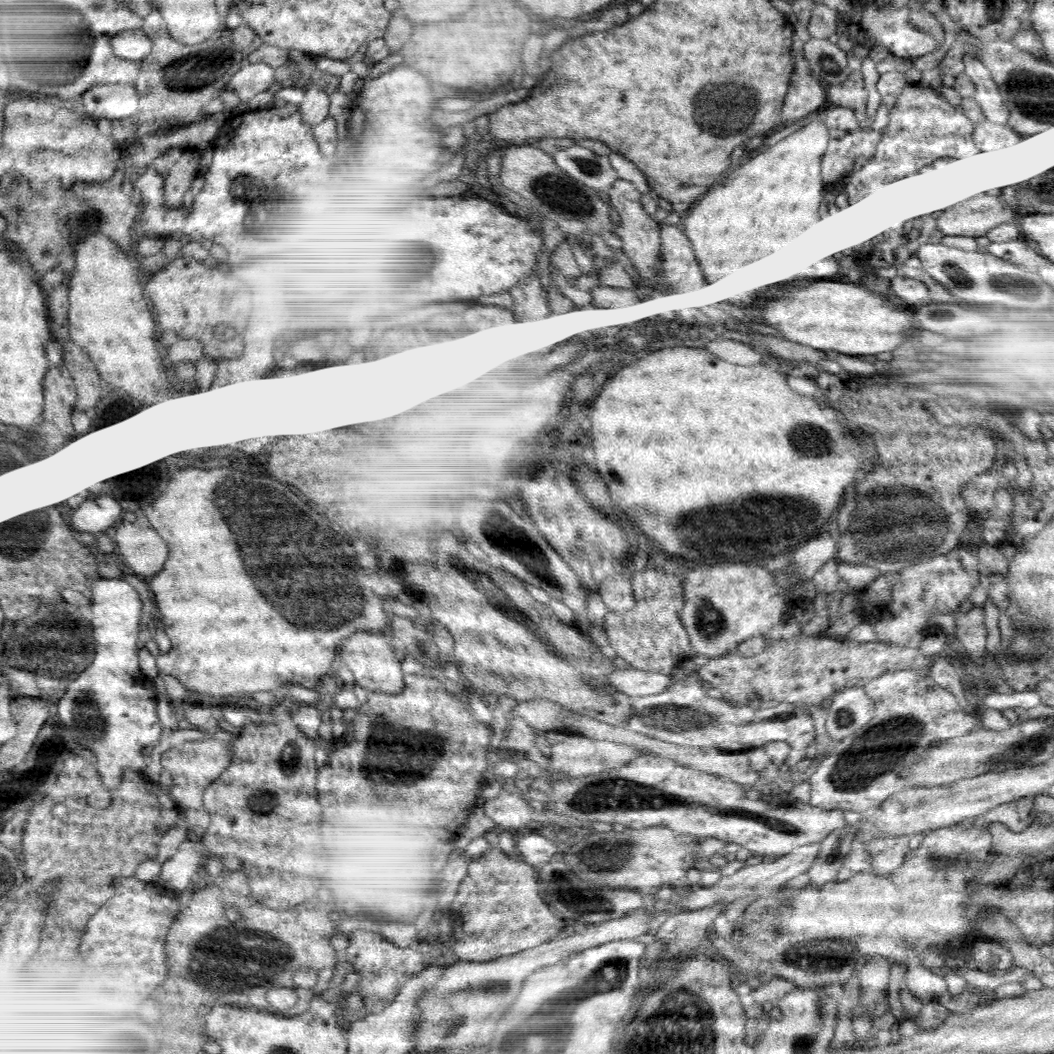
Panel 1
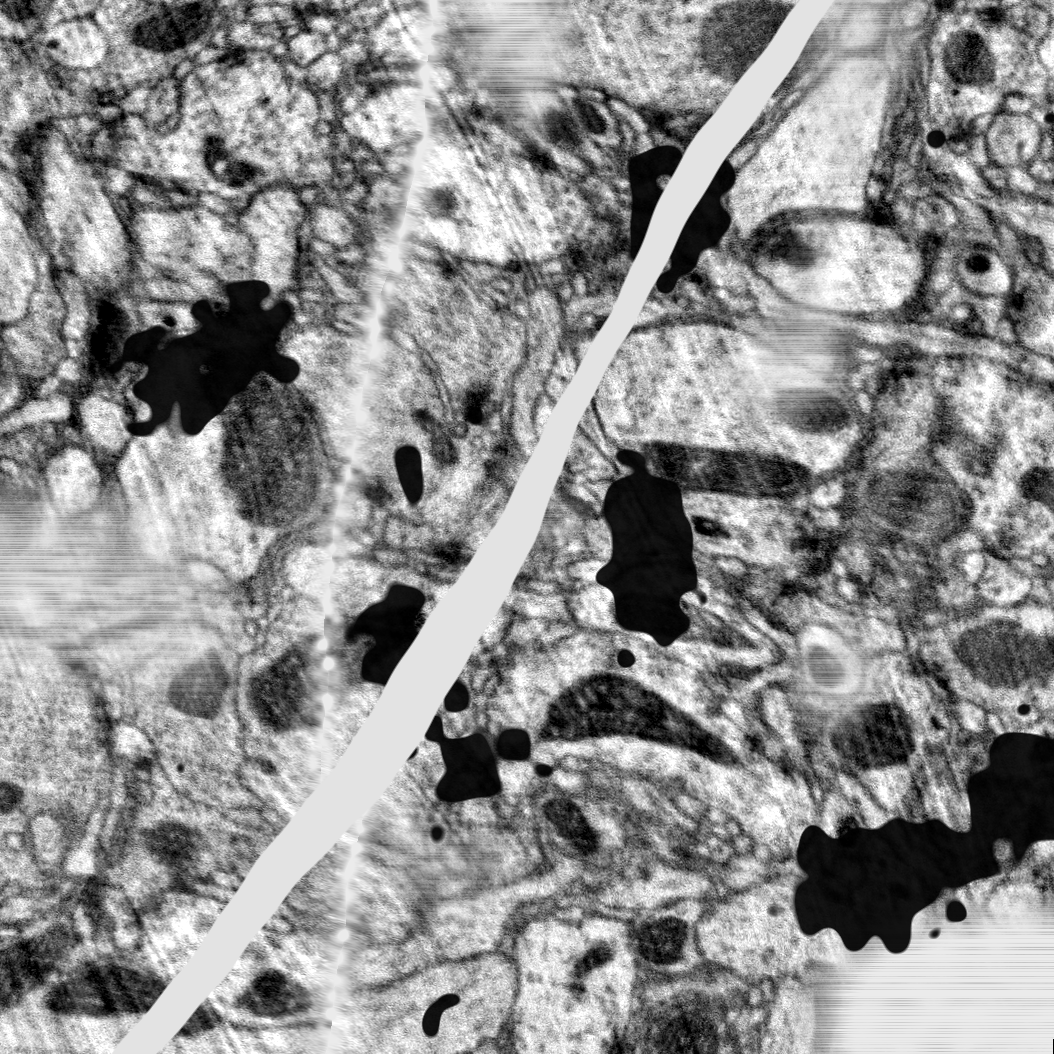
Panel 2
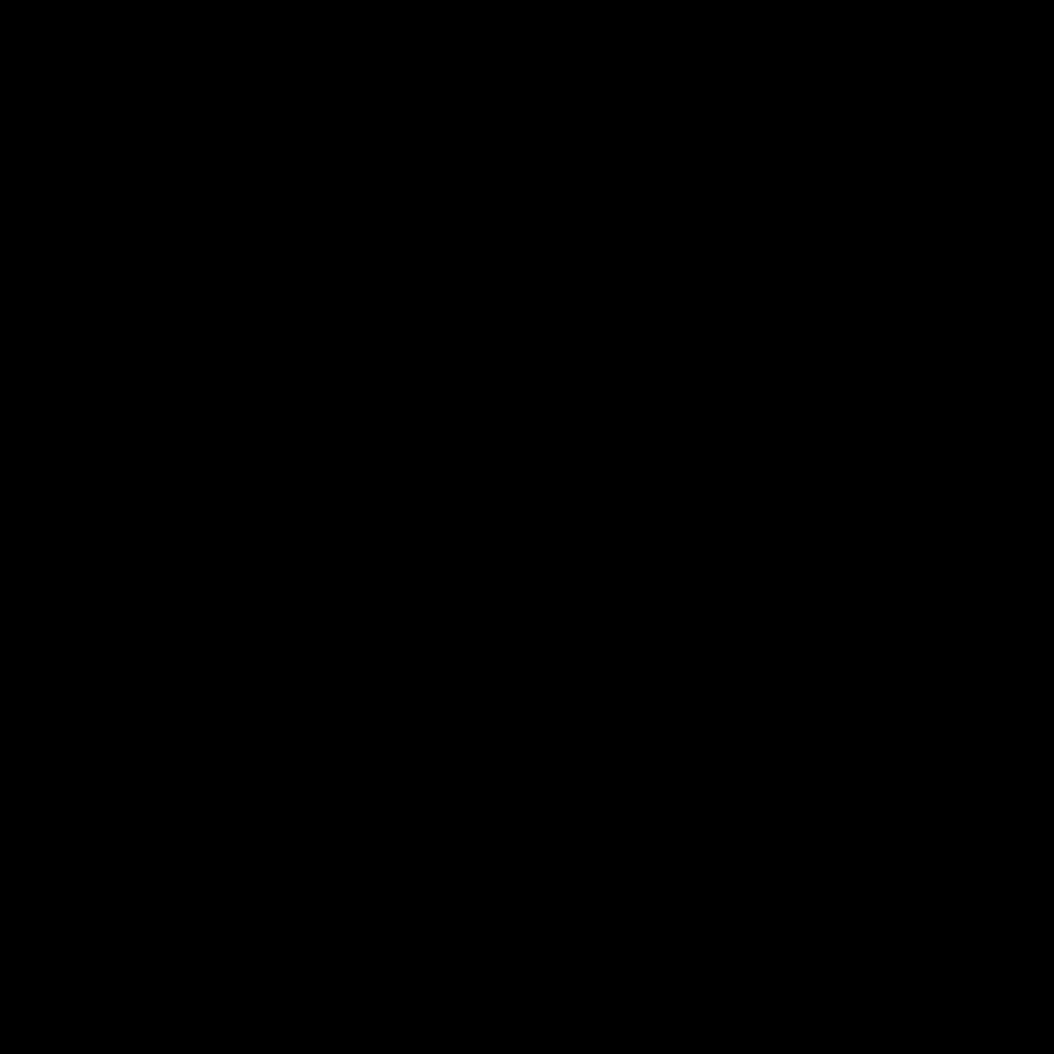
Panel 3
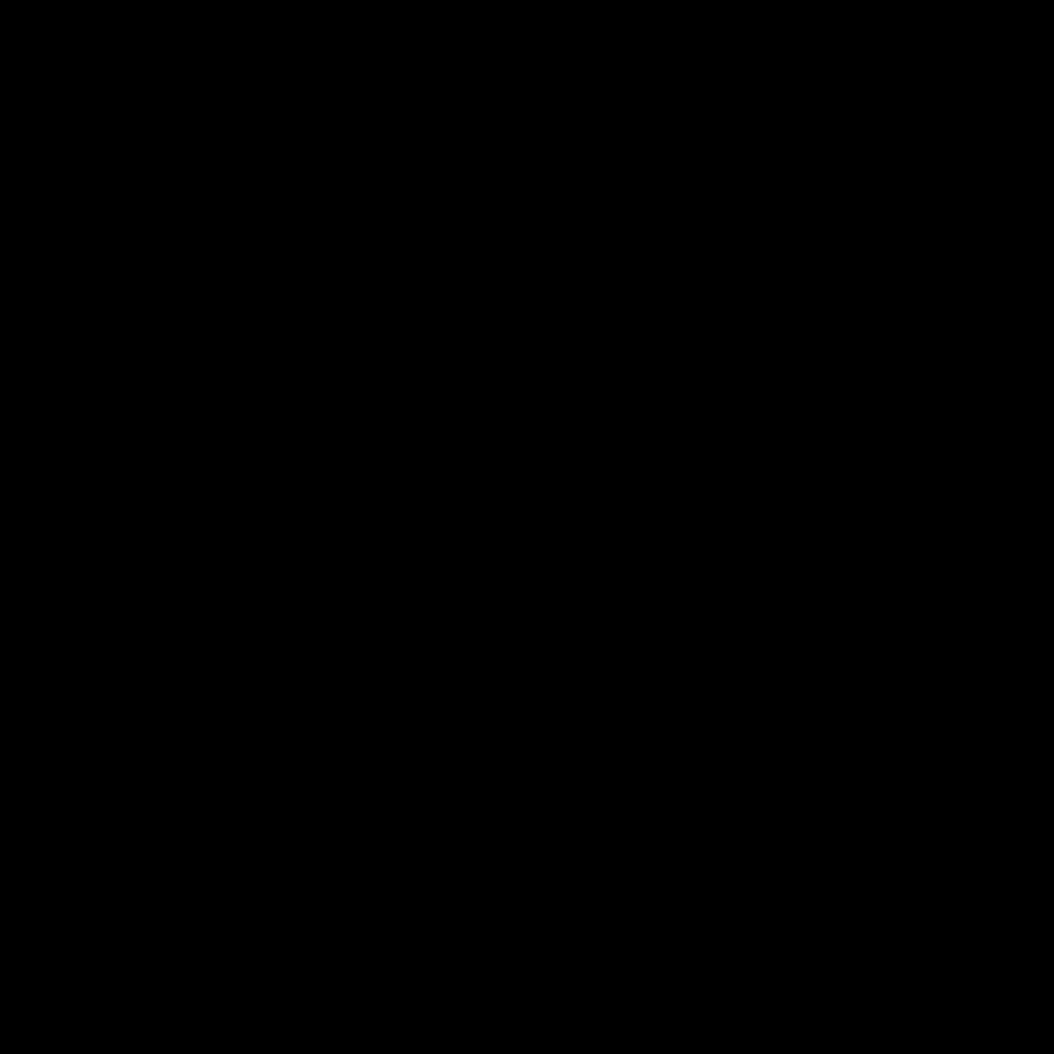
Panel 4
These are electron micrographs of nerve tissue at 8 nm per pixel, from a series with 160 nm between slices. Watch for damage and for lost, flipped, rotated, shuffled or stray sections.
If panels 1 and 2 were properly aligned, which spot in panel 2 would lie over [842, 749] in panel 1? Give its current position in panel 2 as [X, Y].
[837, 712]

